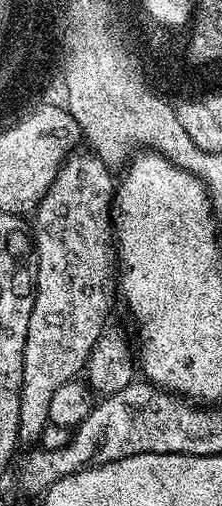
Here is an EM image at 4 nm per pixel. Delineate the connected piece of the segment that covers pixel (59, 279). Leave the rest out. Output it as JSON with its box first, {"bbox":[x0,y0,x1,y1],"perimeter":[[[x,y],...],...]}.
{"bbox":[18,151,116,446],"perimeter":[[[89,151],[82,152],[79,156],[71,155],[69,159],[59,168],[54,175],[54,181],[50,189],[42,196],[36,211],[33,213],[34,228],[32,224],[32,271],[34,273],[34,301],[32,312],[28,318],[28,334],[22,351],[22,385],[18,395],[18,442],[19,445],[34,446],[42,439],[42,431],[50,423],[48,418],[48,406],[52,402],[52,394],[64,386],[64,382],[75,379],[85,369],[86,362],[92,354],[92,346],[101,338],[103,332],[107,331],[106,319],[110,316],[110,307],[116,304],[116,237],[114,235],[114,222],[112,219],[112,201],[116,191],[116,180],[113,180],[111,169],[108,168],[95,154]]]}

